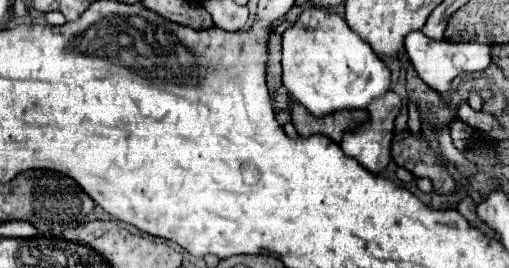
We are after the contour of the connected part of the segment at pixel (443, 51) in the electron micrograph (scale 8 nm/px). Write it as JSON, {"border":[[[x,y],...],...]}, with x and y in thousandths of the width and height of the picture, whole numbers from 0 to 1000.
{"border":[[[809,116],[798,138],[798,198],[825,280],[825,295],[849,325],[853,340],[864,347],[868,377],[880,392],[884,384],[884,347],[888,347],[888,302],[896,280],[912,265],[951,265],[967,220],[963,220],[963,175],[943,168],[943,160],[884,160],[884,153],[849,153],[829,116]]]}

